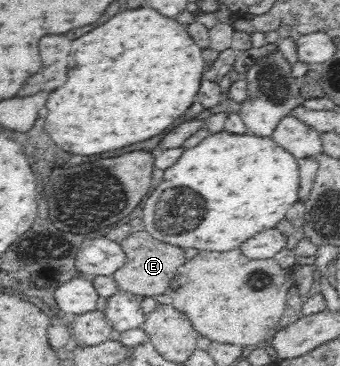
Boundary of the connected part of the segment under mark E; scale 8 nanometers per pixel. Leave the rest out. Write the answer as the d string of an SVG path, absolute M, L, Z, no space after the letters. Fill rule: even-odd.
M142 228L135 229L120 242L125 251L126 262L112 277L121 292L141 295L144 297L166 294L174 279L177 269L187 261L185 249L157 240Z

